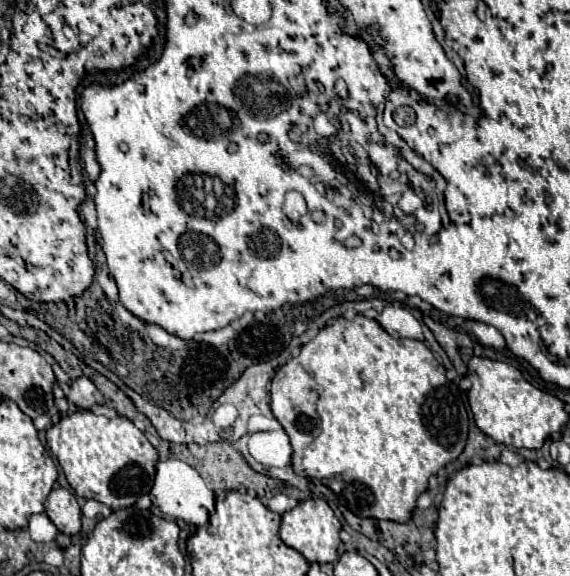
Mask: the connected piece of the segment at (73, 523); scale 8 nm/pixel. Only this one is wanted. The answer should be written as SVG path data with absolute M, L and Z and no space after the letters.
M53 489L45 501L45 513L63 535L73 537L81 531L81 507L71 491Z

